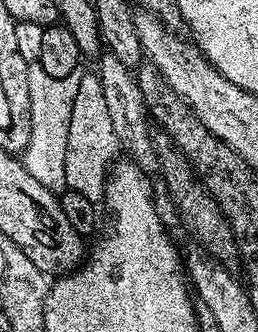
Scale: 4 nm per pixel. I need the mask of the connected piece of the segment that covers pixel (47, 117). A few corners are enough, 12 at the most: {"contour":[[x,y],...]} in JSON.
{"contour":[[28,68],[26,173],[66,188],[66,133],[85,72]]}

